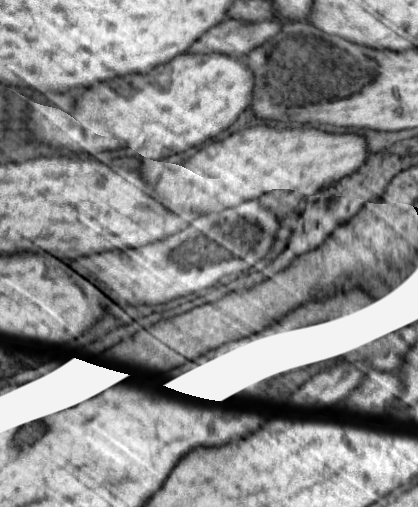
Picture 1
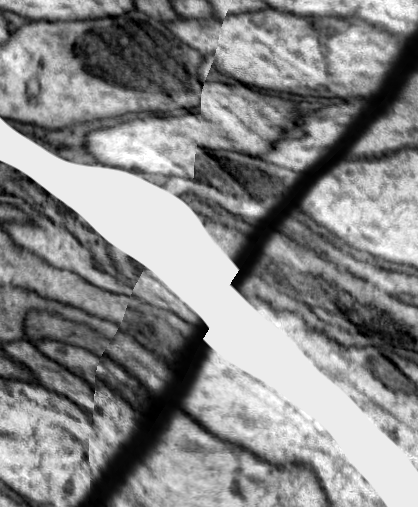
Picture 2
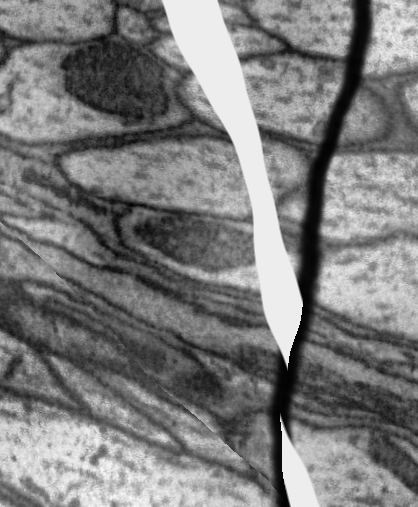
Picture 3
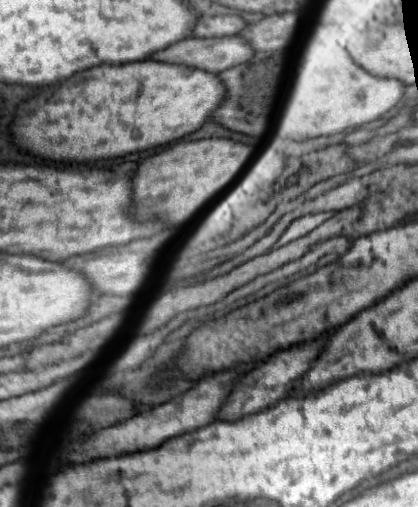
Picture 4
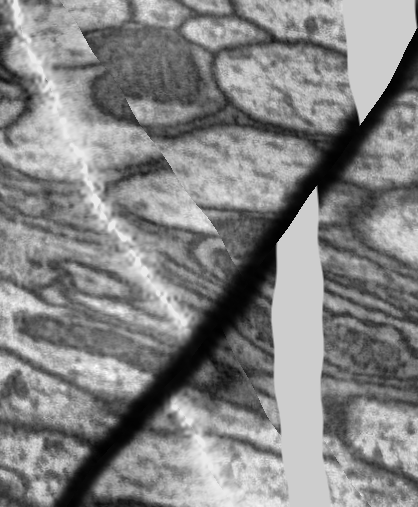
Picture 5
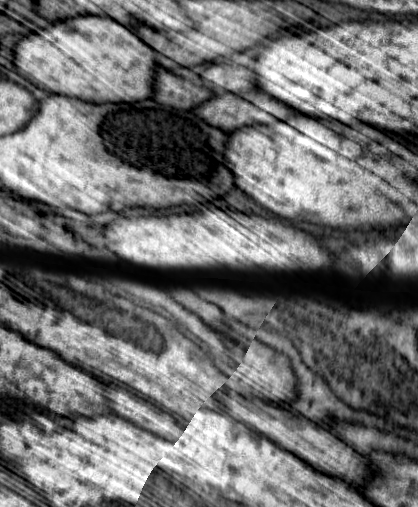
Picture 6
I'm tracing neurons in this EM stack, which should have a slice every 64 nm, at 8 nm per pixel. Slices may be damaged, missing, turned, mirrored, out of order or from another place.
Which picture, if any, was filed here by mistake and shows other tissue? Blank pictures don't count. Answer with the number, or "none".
none

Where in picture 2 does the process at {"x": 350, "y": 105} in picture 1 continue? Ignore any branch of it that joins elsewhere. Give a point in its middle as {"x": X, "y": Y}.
{"x": 141, "y": 66}

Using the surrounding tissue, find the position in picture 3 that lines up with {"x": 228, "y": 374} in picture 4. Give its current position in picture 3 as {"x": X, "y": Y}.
{"x": 170, "y": 410}

